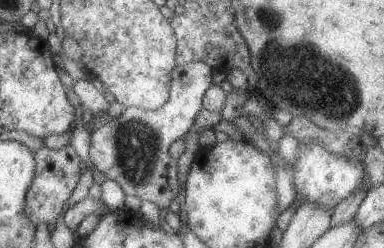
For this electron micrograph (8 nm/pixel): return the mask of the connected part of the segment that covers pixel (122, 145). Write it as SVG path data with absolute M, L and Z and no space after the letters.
M202 61L187 62L175 65L170 73L170 88L168 100L156 110L140 110L140 108L125 107L125 109L100 128L90 131L89 156L96 170L104 174L108 180L114 180L125 195L137 196L141 200L148 200L162 210L169 210L169 205L176 199L180 188L177 181L177 162L169 154L169 146L174 140L183 139L190 130L194 116L200 112L202 96L212 85L211 68Z

